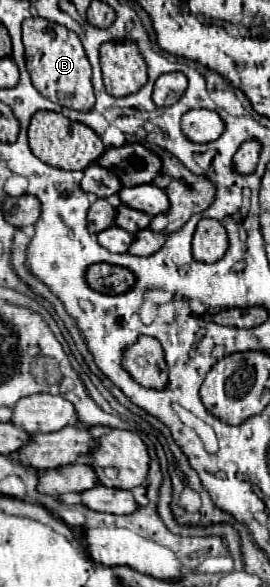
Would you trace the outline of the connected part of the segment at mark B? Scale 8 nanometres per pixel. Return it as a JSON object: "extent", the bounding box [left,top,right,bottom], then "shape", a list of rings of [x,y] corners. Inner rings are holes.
{"extent":[22,18,96,112],"shape":[[[26,18],[22,22],[22,40],[32,84],[42,96],[80,112],[94,108],[96,98],[92,88],[92,68],[76,32],[70,32],[66,26],[54,24],[50,20]]]}

